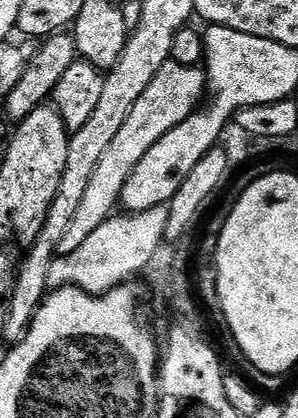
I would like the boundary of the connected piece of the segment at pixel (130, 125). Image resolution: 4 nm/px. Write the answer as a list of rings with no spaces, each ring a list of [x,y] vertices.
[[[171,59],[163,63],[162,69],[155,74],[155,80],[135,102],[131,115],[127,115],[123,128],[116,133],[111,147],[107,147],[103,159],[99,159],[99,167],[95,167],[95,175],[91,175],[91,184],[79,203],[75,219],[71,222],[67,235],[63,235],[63,243],[59,243],[58,254],[75,251],[85,242],[87,235],[92,235],[102,223],[107,223],[107,219],[114,216],[116,209],[113,208],[121,205],[123,187],[127,187],[127,179],[131,179],[131,171],[135,171],[139,159],[143,159],[143,155],[147,155],[147,151],[151,151],[151,147],[155,147],[155,143],[159,143],[167,131],[179,127],[183,119],[192,115],[202,104],[206,93],[204,68],[196,65],[183,67],[183,63],[175,63]]]

